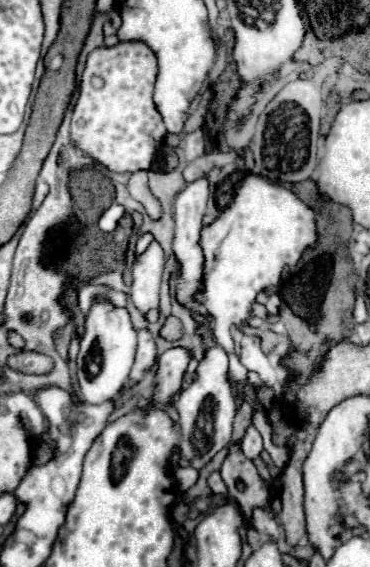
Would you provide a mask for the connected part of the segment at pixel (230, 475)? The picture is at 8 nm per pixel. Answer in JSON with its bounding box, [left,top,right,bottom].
[220,443,270,517]

